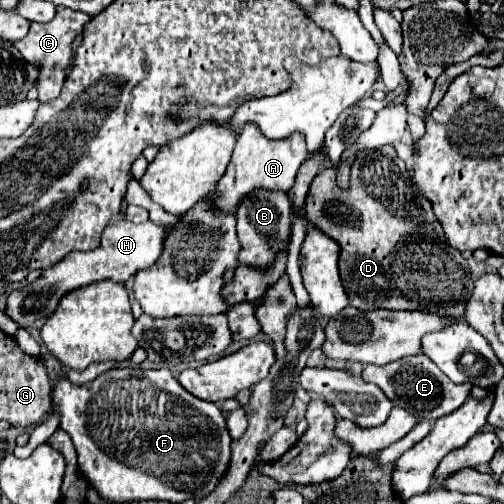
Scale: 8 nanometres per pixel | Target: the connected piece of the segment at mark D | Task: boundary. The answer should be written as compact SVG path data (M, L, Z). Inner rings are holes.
M394 147L376 149L376 153L356 157L352 163L348 189L340 189L336 185L336 165L324 167L310 185L304 211L310 225L316 225L322 233L334 237L334 241L340 245L338 267L350 305L358 309L422 309L452 319L464 317L464 305L474 287L468 263L460 251L450 249L450 245L444 241L444 231L432 211L430 201L420 195L420 189L416 189L406 163L396 155ZM404 251L412 255L412 259L406 263L410 269L398 267L398 261L404 263Z

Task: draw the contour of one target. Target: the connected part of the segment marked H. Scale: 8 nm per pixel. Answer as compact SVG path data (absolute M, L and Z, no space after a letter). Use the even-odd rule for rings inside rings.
M120 219L104 229L104 237L98 249L84 251L84 253L70 253L64 261L48 267L34 283L28 283L24 289L16 289L6 299L4 315L8 315L18 327L30 327L38 319L46 319L54 313L62 295L72 289L90 285L102 279L126 281L140 269L152 267L164 247L164 227L154 225L152 221L146 223L132 223L128 219Z

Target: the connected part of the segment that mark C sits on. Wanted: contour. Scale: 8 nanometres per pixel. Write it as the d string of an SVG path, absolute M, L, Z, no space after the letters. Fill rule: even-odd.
M58 9L56 17L48 23L32 23L30 31L24 39L16 41L16 49L22 53L22 57L28 63L38 65L38 77L36 77L36 89L38 89L38 101L46 103L52 101L60 95L60 89L66 81L66 67L72 61L74 47L72 41L82 33L84 25L90 21L88 15L78 13L78 11L68 11L68 9Z

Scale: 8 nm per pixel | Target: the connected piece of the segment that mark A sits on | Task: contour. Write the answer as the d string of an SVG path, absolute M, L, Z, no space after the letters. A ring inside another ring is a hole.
M246 125L238 135L228 169L216 187L216 193L218 193L216 211L218 213L236 211L242 197L246 193L252 193L254 189L270 189L270 191L282 189L282 191L290 193L296 171L306 157L308 157L308 149L306 149L306 141L304 141L304 137L300 137L300 133L294 133L292 137L286 137L280 141L268 141L268 137L264 137L260 133L260 129L256 129L256 125Z

